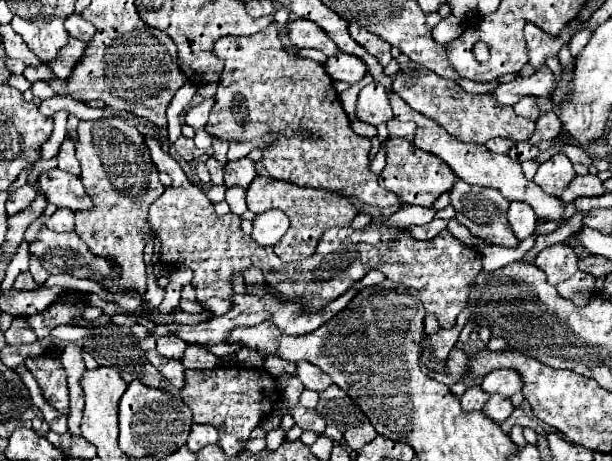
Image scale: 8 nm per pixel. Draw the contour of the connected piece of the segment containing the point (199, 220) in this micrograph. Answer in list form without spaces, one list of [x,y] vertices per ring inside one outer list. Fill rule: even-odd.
[[[145,137],[145,143],[157,171],[165,171],[173,179],[171,187],[165,189],[147,213],[147,223],[161,243],[159,263],[171,269],[191,269],[191,285],[195,287],[199,303],[205,303],[211,297],[229,299],[233,295],[233,275],[243,275],[249,267],[259,267],[263,271],[267,287],[275,289],[283,303],[297,303],[303,309],[325,307],[343,295],[355,281],[363,279],[371,269],[379,269],[387,279],[421,291],[425,311],[437,317],[441,329],[451,329],[469,301],[469,285],[481,271],[483,255],[465,247],[449,231],[439,233],[431,241],[417,241],[409,235],[401,235],[399,227],[367,225],[359,231],[351,227],[331,227],[321,235],[313,255],[285,263],[275,255],[273,247],[263,247],[255,243],[251,235],[241,231],[241,217],[233,213],[223,217],[215,215],[213,203],[199,187],[189,183],[179,163],[161,149],[157,137]]]

